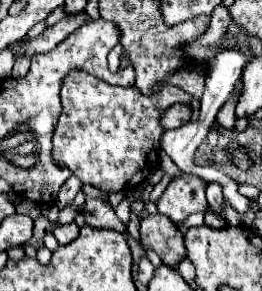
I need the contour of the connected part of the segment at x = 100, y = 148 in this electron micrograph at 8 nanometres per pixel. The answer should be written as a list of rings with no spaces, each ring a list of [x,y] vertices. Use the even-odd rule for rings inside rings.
[[[72,70],[62,86],[62,116],[58,120],[58,126],[54,130],[54,158],[60,166],[66,166],[72,170],[74,176],[78,176],[84,184],[92,184],[102,188],[106,194],[112,192],[128,192],[142,184],[156,168],[158,168],[158,150],[160,150],[160,134],[164,132],[158,118],[162,110],[168,106],[182,102],[190,104],[192,96],[176,86],[164,86],[158,94],[142,94],[136,90],[136,86],[110,86],[104,80],[84,74],[82,70]]]

